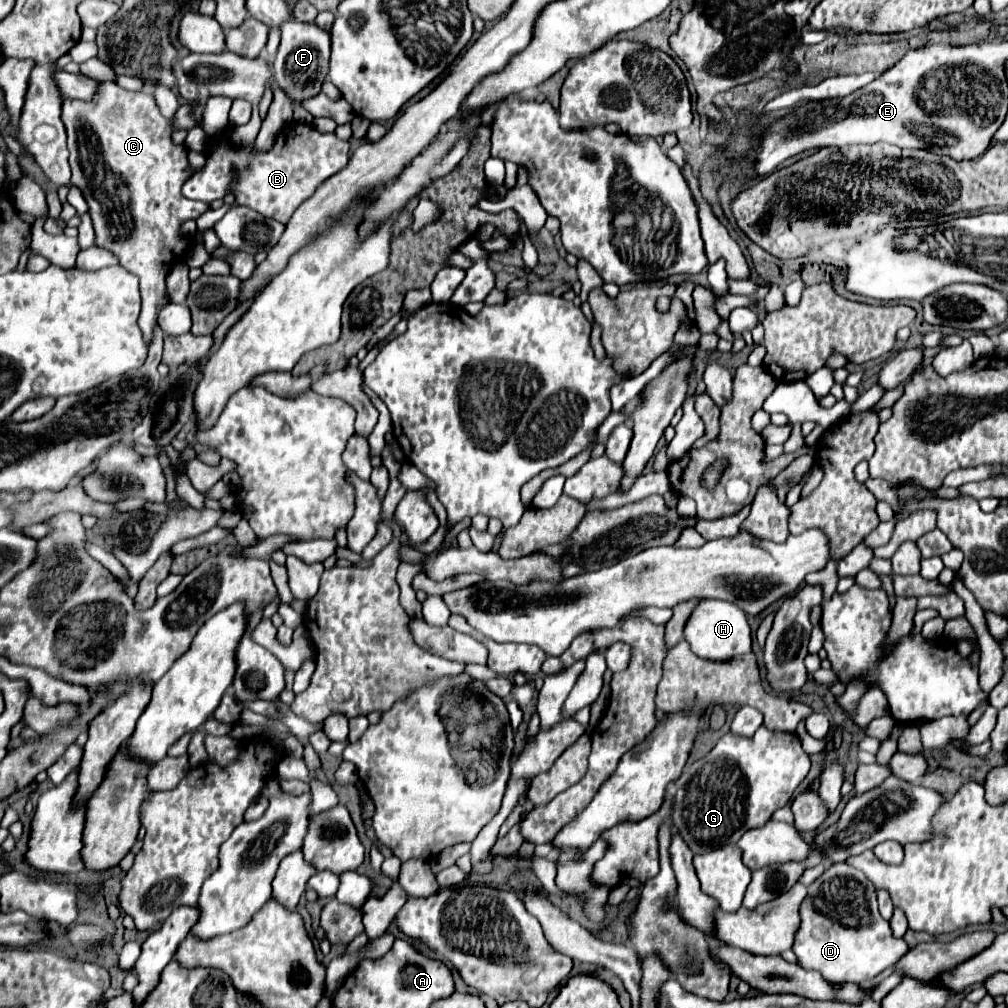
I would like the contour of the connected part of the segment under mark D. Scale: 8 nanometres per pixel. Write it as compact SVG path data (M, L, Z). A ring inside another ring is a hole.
M833 863L825 869L825 873L809 885L809 893L805 901L801 903L801 927L795 935L793 951L799 959L799 965L803 969L815 969L827 979L829 983L843 985L843 983L857 983L861 985L867 979L873 979L877 973L885 971L887 967L893 967L907 951L909 945L905 939L893 937L891 925L881 919L877 911L877 891L873 883L853 867L845 863Z

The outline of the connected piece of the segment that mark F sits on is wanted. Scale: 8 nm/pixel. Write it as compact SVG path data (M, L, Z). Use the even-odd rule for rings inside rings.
M283 23L279 51L273 61L273 73L275 83L283 91L287 91L291 101L299 103L303 99L317 95L321 91L321 83L327 79L329 73L329 33L313 23Z

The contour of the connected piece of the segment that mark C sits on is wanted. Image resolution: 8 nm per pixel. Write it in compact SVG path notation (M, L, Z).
M101 81L95 99L63 99L63 123L67 129L67 145L71 151L71 185L79 187L83 197L87 199L89 215L95 229L95 245L111 251L119 259L121 267L139 277L143 305L139 327L143 331L145 343L151 345L159 309L169 303L167 275L173 263L187 257L187 251L191 247L191 239L183 237L181 225L189 219L197 219L209 209L203 201L187 199L181 193L183 183L191 175L195 175L195 169L189 167L185 145L175 145L171 135L167 135L167 119L159 113L153 93L125 91L113 81Z

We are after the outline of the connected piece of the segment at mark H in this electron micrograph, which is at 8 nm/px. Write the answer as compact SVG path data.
M703 599L685 627L685 639L691 645L691 651L703 659L711 661L727 661L735 655L751 653L751 627L747 623L747 615L735 607L735 603L723 603L715 599Z

